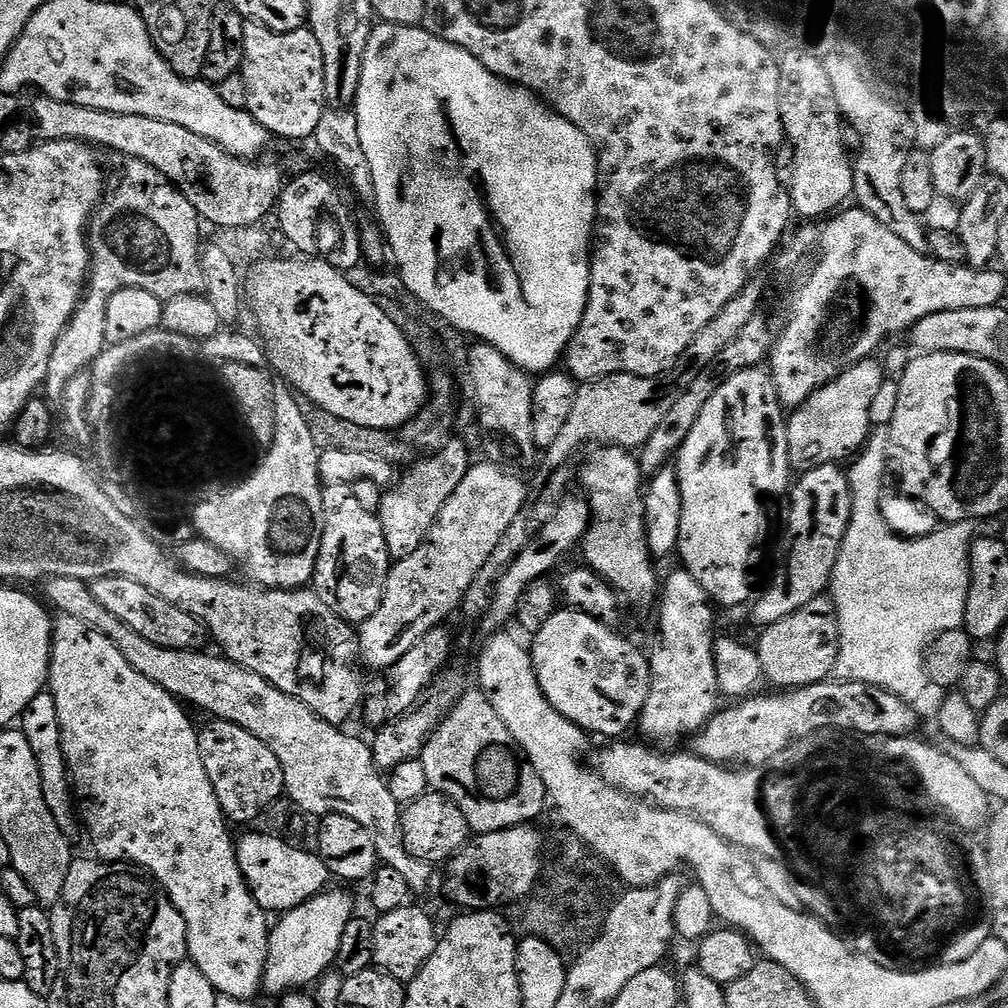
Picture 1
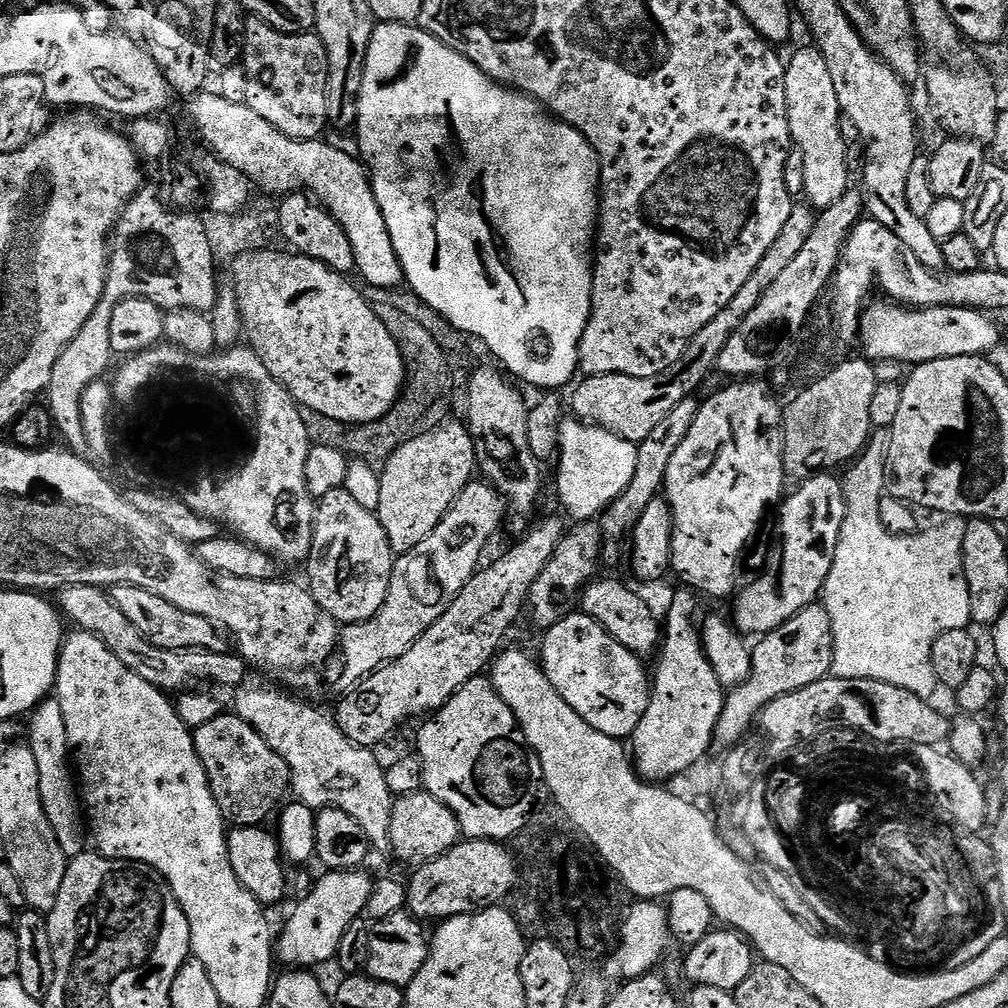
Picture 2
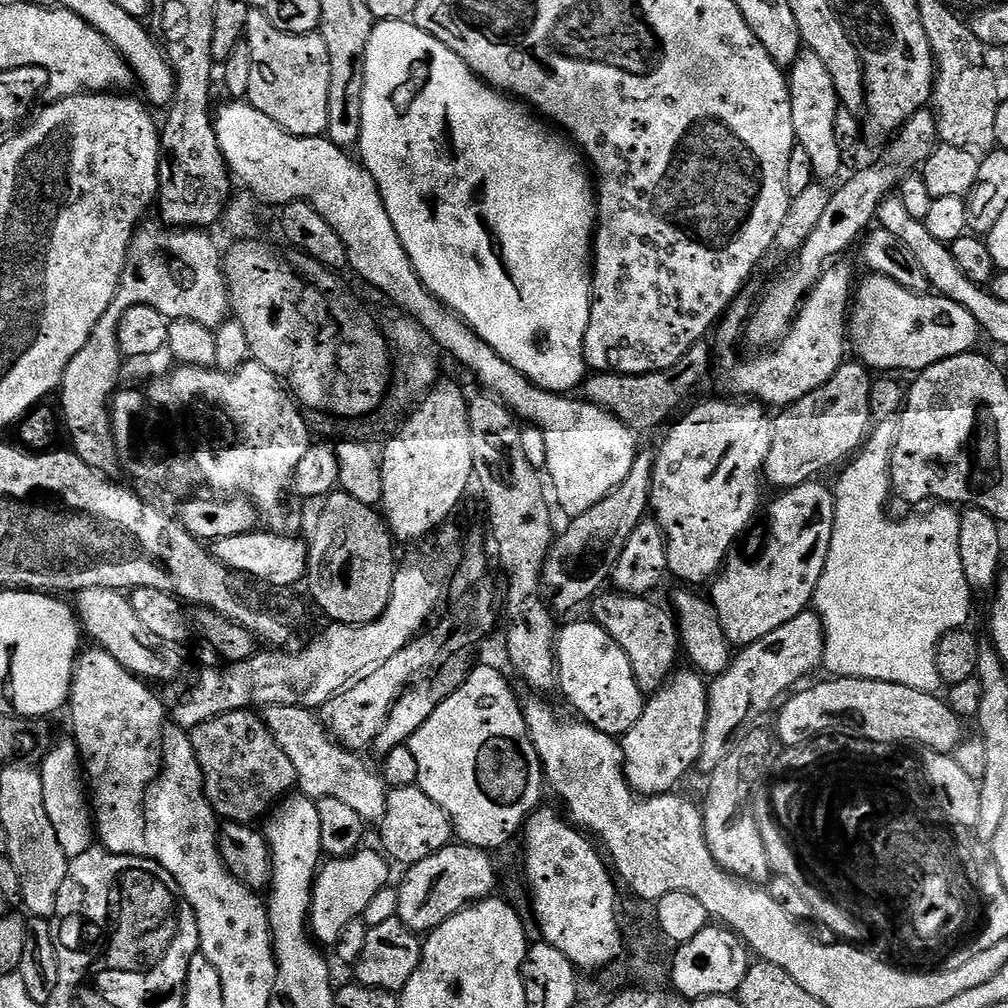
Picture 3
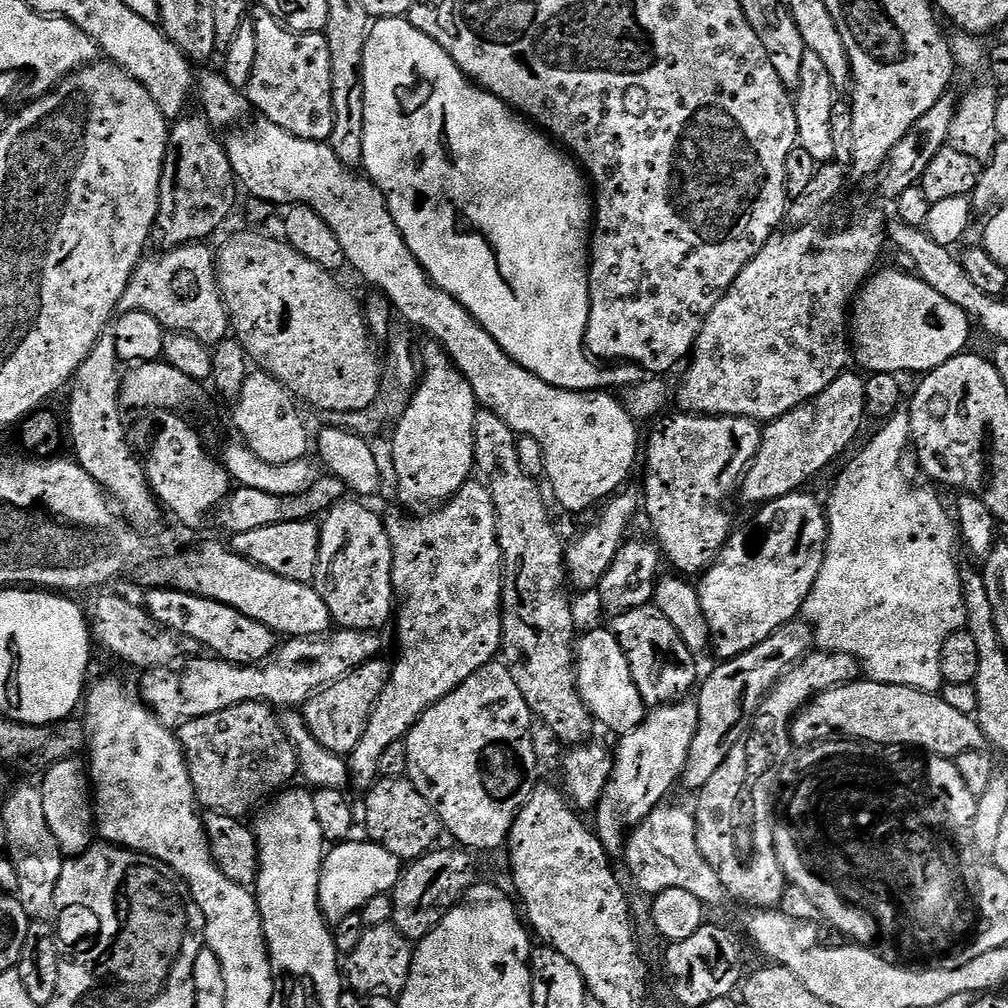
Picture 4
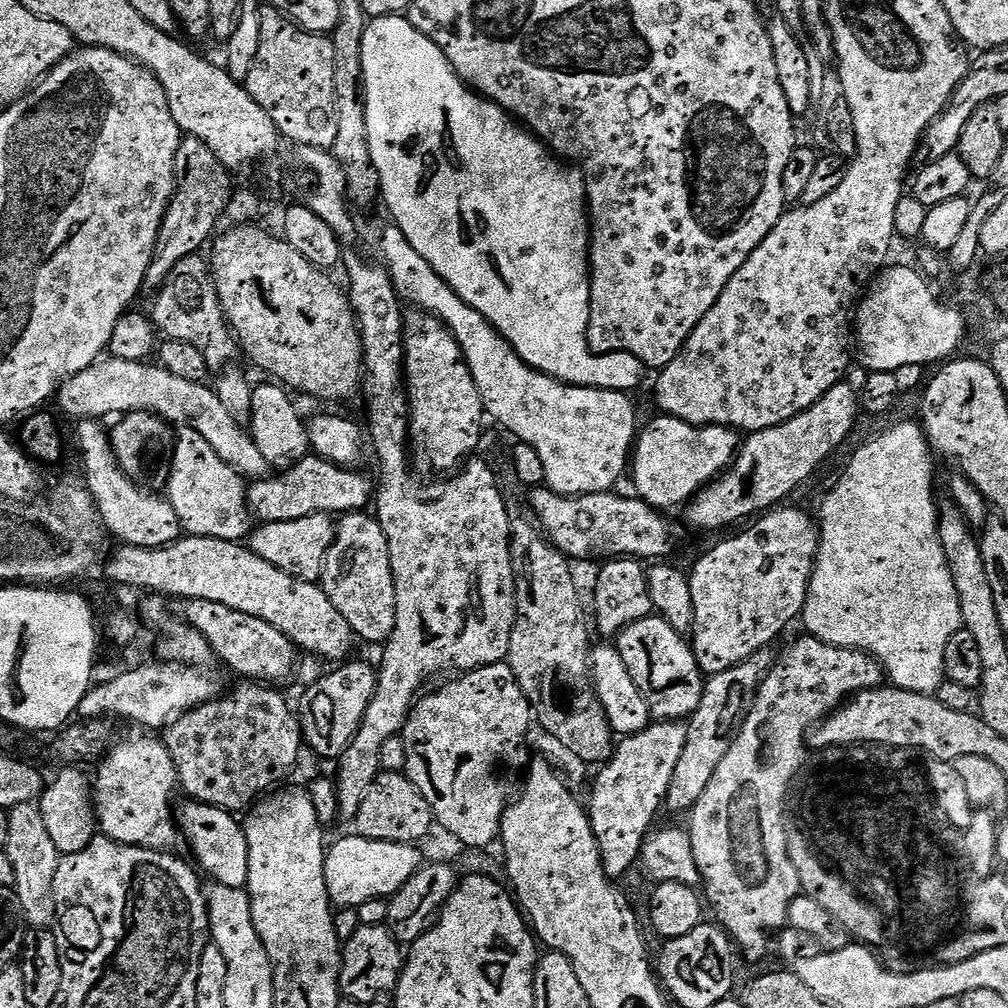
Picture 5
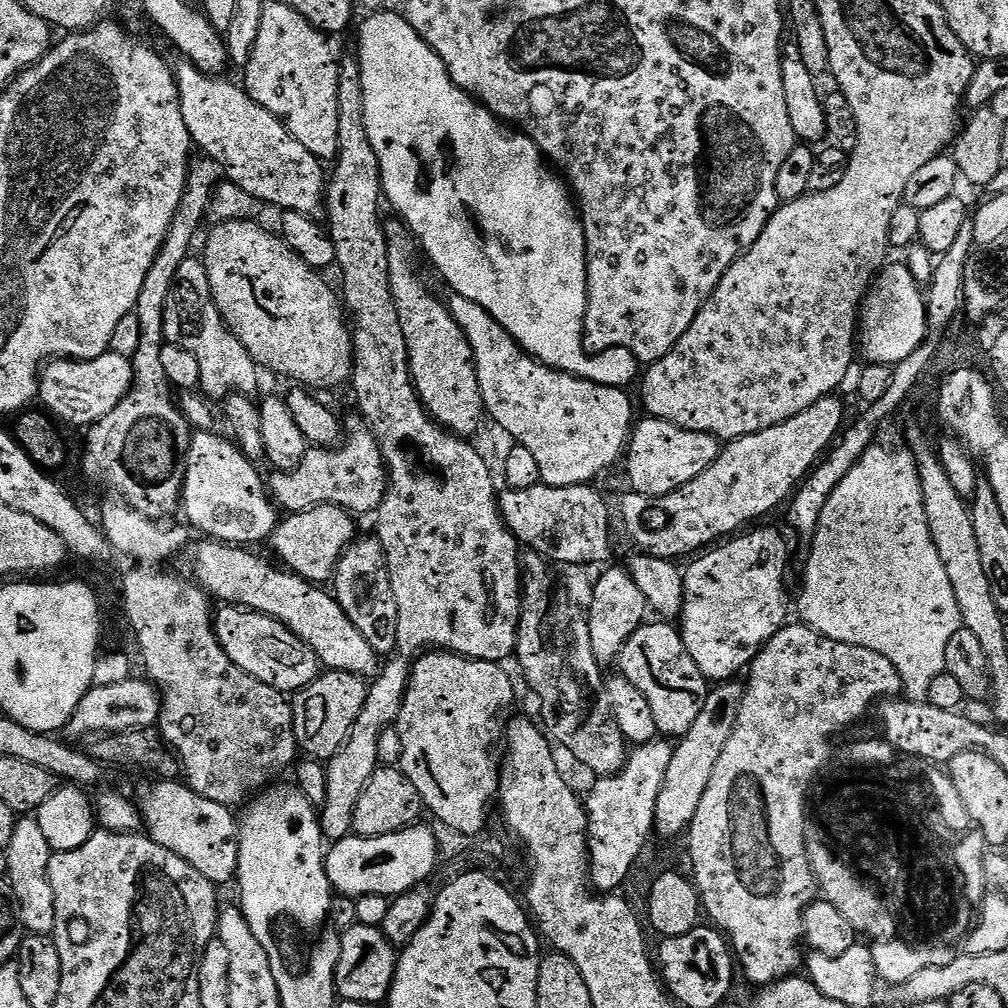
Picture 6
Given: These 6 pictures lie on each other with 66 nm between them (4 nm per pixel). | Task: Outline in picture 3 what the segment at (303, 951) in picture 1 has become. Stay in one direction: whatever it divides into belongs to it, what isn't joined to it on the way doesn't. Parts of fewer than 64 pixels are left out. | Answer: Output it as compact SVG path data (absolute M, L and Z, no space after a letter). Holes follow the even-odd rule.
M361 850L353 856L343 856L340 860L329 859L317 871L312 885L312 905L308 911L307 922L317 945L336 945L346 924L351 920L361 919L367 904L374 899L374 894L389 887L389 861L379 851L376 852Z

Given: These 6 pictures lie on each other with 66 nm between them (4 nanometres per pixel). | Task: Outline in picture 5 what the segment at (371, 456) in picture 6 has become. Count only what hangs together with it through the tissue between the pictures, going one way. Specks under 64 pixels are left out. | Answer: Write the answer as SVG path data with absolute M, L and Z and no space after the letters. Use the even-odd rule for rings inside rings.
M309 454L291 468L276 474L276 477L273 475L271 478L253 479L248 484L248 509L257 521L265 524L294 522L294 518L306 518L306 514L319 512L359 513L369 507L374 496L374 484L356 471L358 470L340 467L318 455Z

